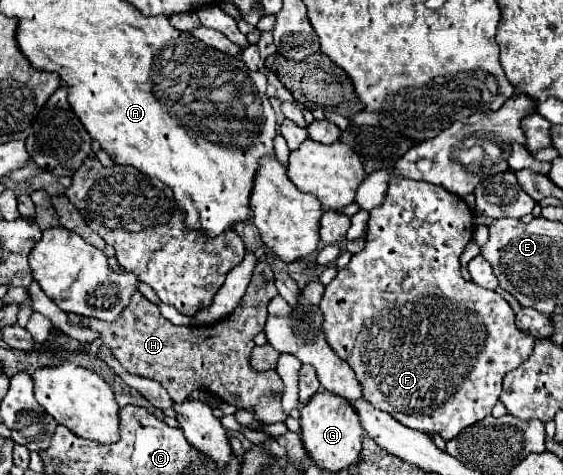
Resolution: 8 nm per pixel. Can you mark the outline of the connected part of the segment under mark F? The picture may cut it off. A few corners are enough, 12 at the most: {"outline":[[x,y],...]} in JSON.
{"outline":[[393,174],[325,286],[367,402],[445,440],[537,342],[461,276],[473,210]]}

